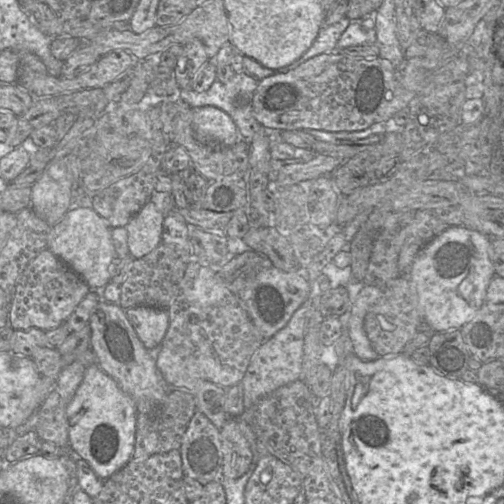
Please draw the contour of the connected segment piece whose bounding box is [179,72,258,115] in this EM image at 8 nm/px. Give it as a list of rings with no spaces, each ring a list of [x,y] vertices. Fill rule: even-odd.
[[[237,72],[226,83],[215,80],[210,88],[203,92],[179,88],[179,97],[192,108],[212,106],[233,115],[239,105],[252,103],[257,85],[258,80],[252,76]]]

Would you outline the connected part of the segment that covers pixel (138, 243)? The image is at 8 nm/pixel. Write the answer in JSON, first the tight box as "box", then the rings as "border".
{"box":[127,201,164,258],"border":[[[149,201],[128,222],[127,245],[132,258],[144,257],[162,242],[164,217],[160,208]]]}

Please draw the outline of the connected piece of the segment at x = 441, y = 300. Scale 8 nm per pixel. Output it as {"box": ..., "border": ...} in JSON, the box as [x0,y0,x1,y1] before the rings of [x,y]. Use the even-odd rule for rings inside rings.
{"box":[409,226,494,332],"border":[[[452,226],[425,244],[409,272],[423,321],[435,332],[460,330],[469,322],[485,303],[487,287],[494,276],[490,238],[463,226]]]}

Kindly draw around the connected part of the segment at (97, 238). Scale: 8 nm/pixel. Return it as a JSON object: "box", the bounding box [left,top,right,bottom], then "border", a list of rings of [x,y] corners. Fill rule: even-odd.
{"box":[47,208,116,290],"border":[[[72,208],[51,226],[47,247],[75,271],[89,288],[101,290],[110,282],[110,265],[116,257],[111,229],[108,221],[92,208]]]}

